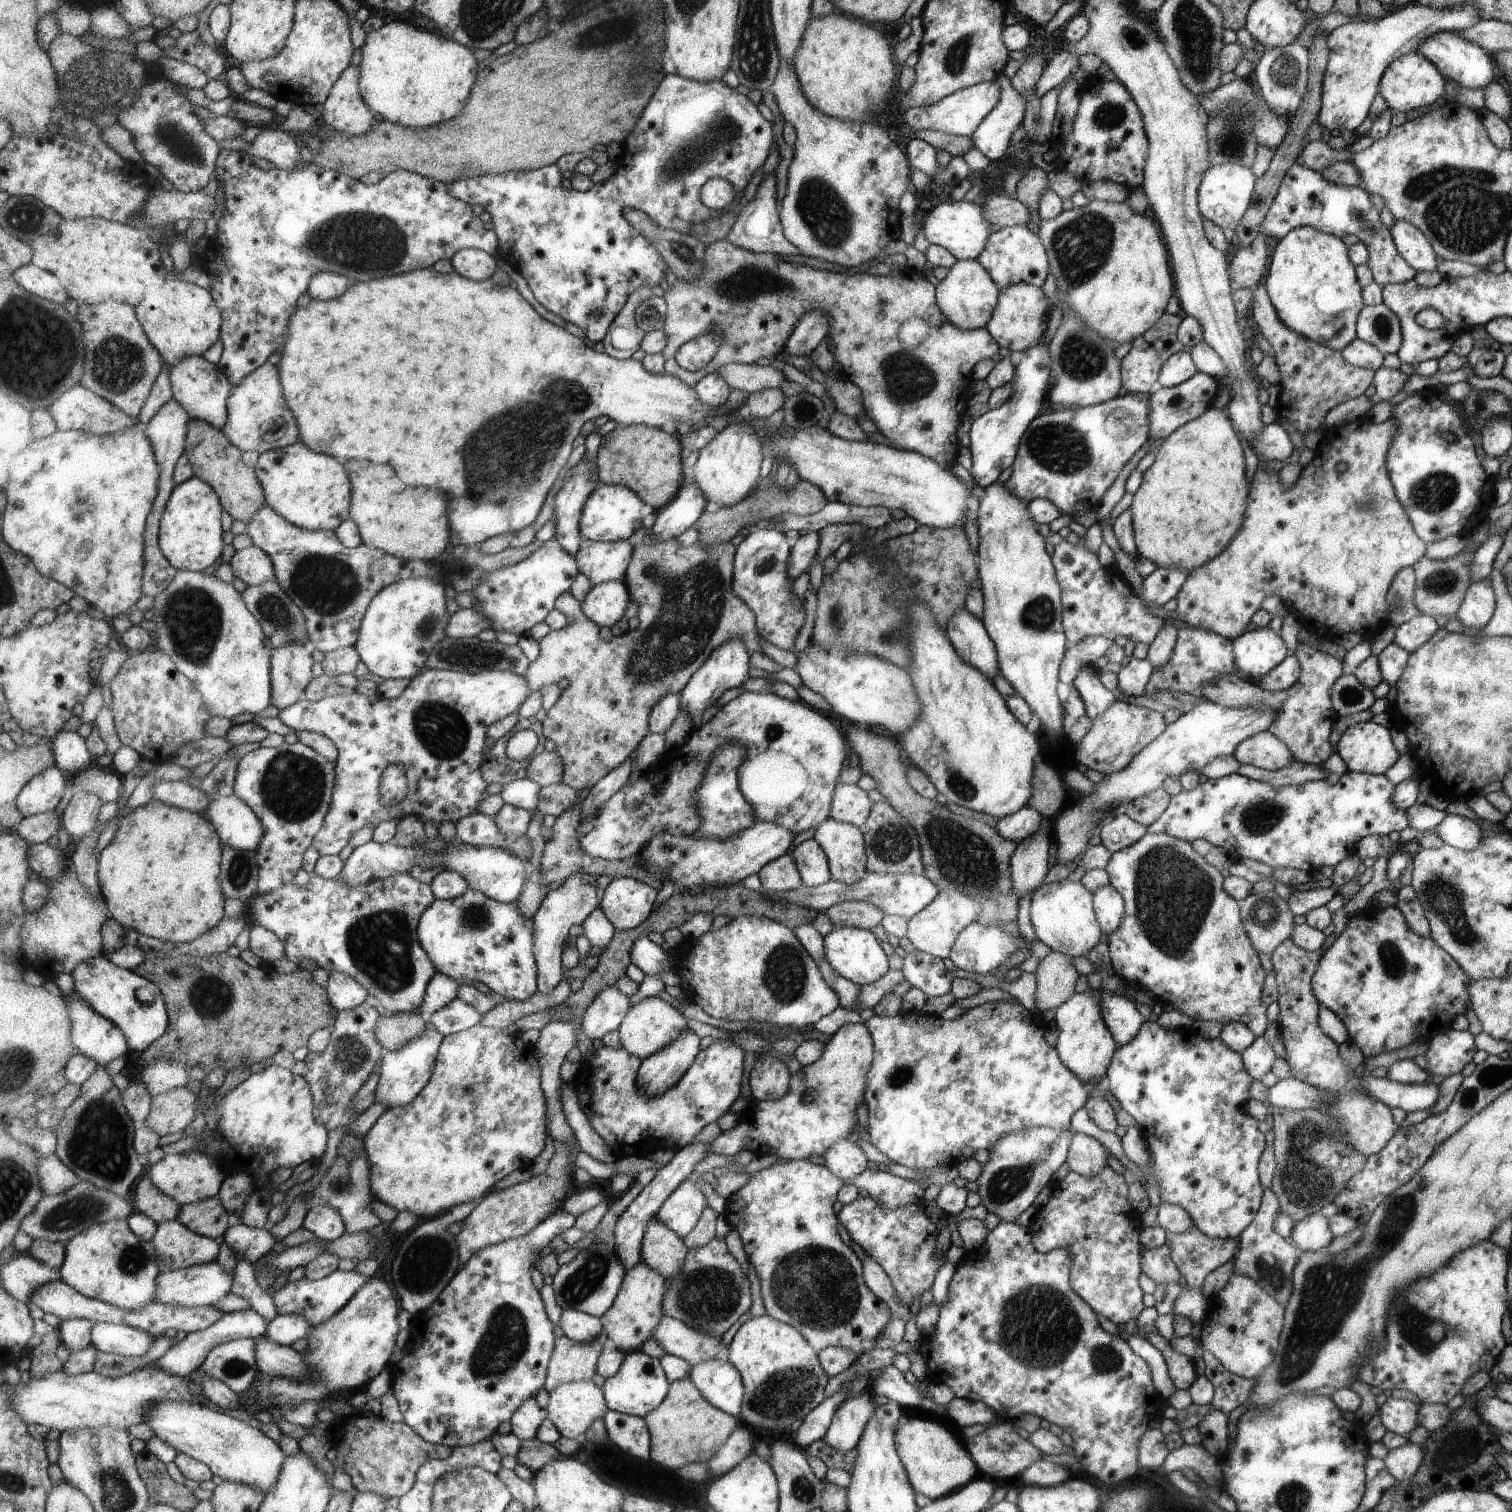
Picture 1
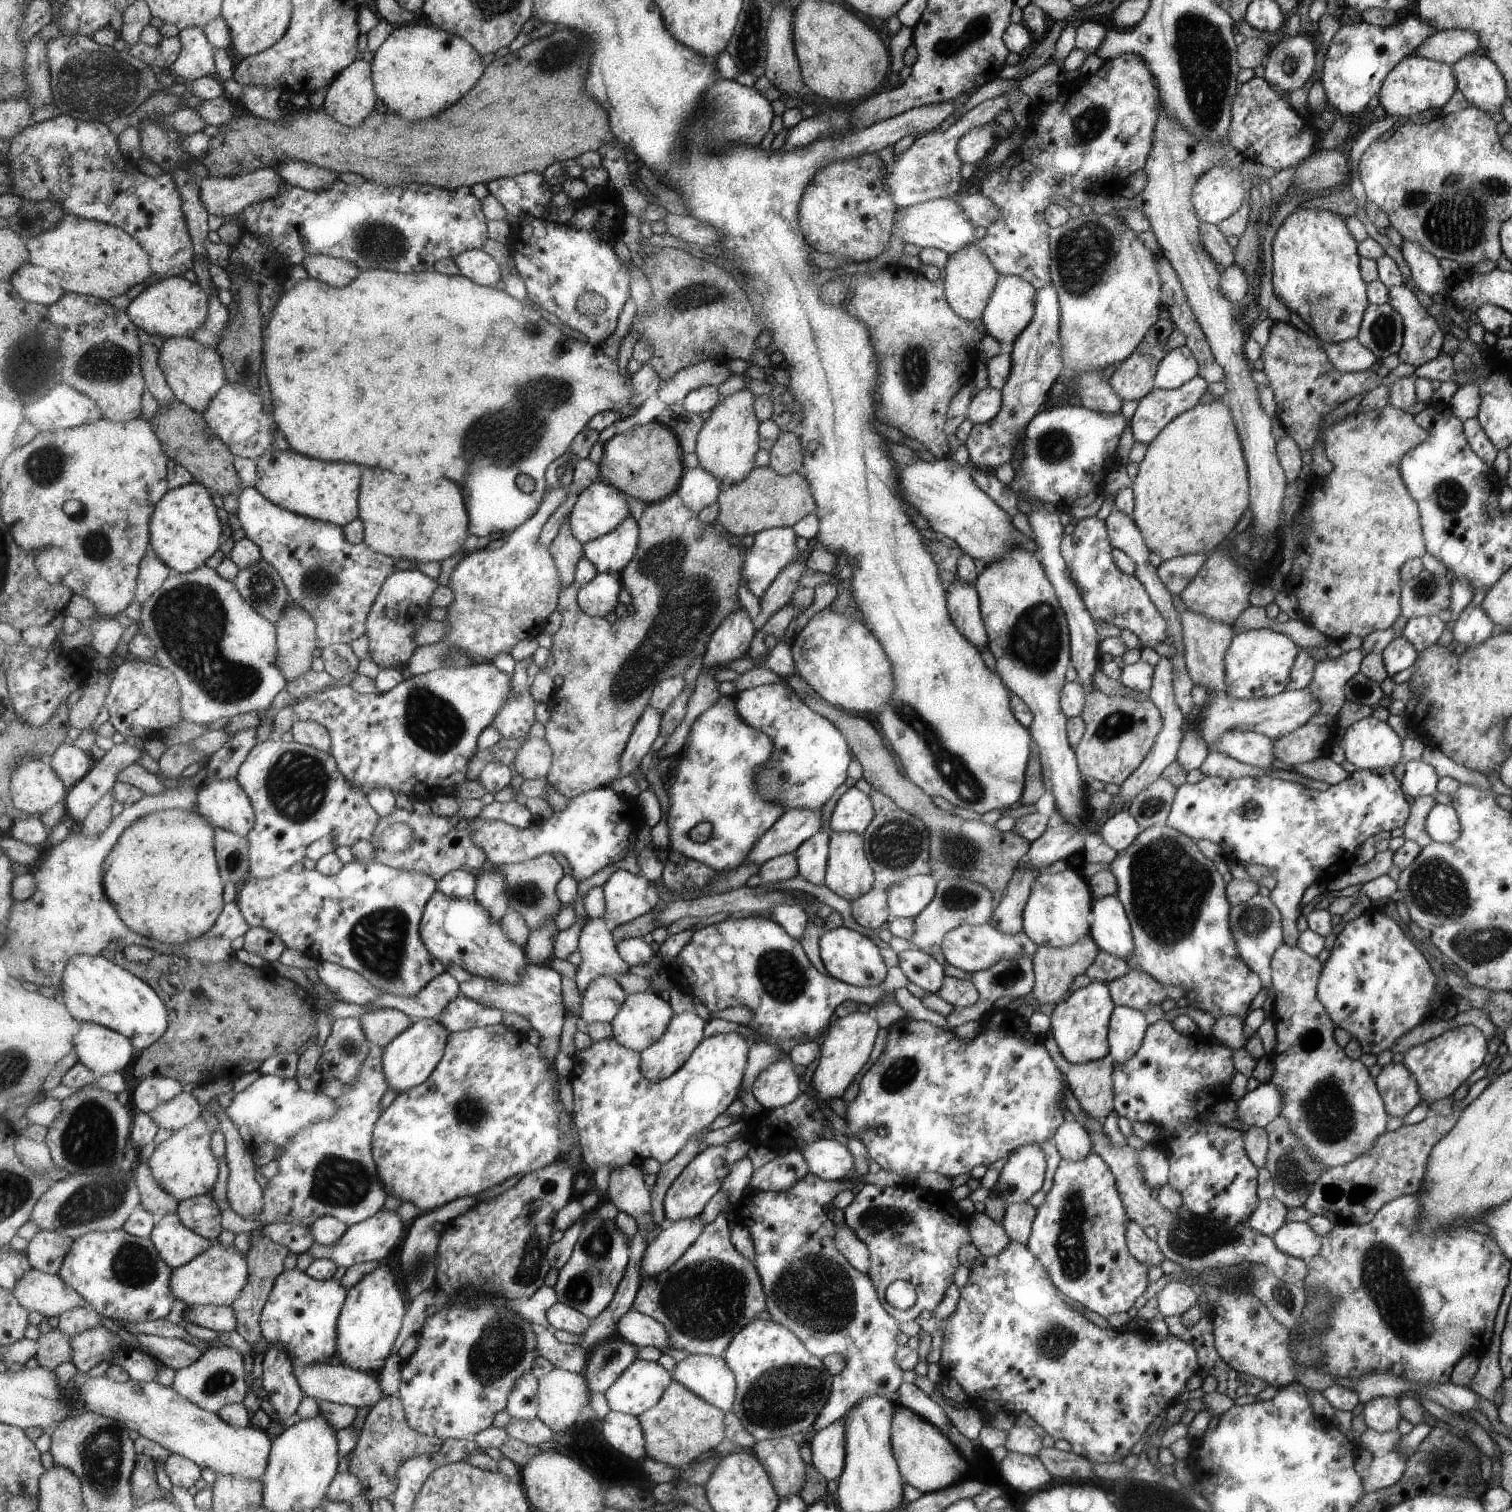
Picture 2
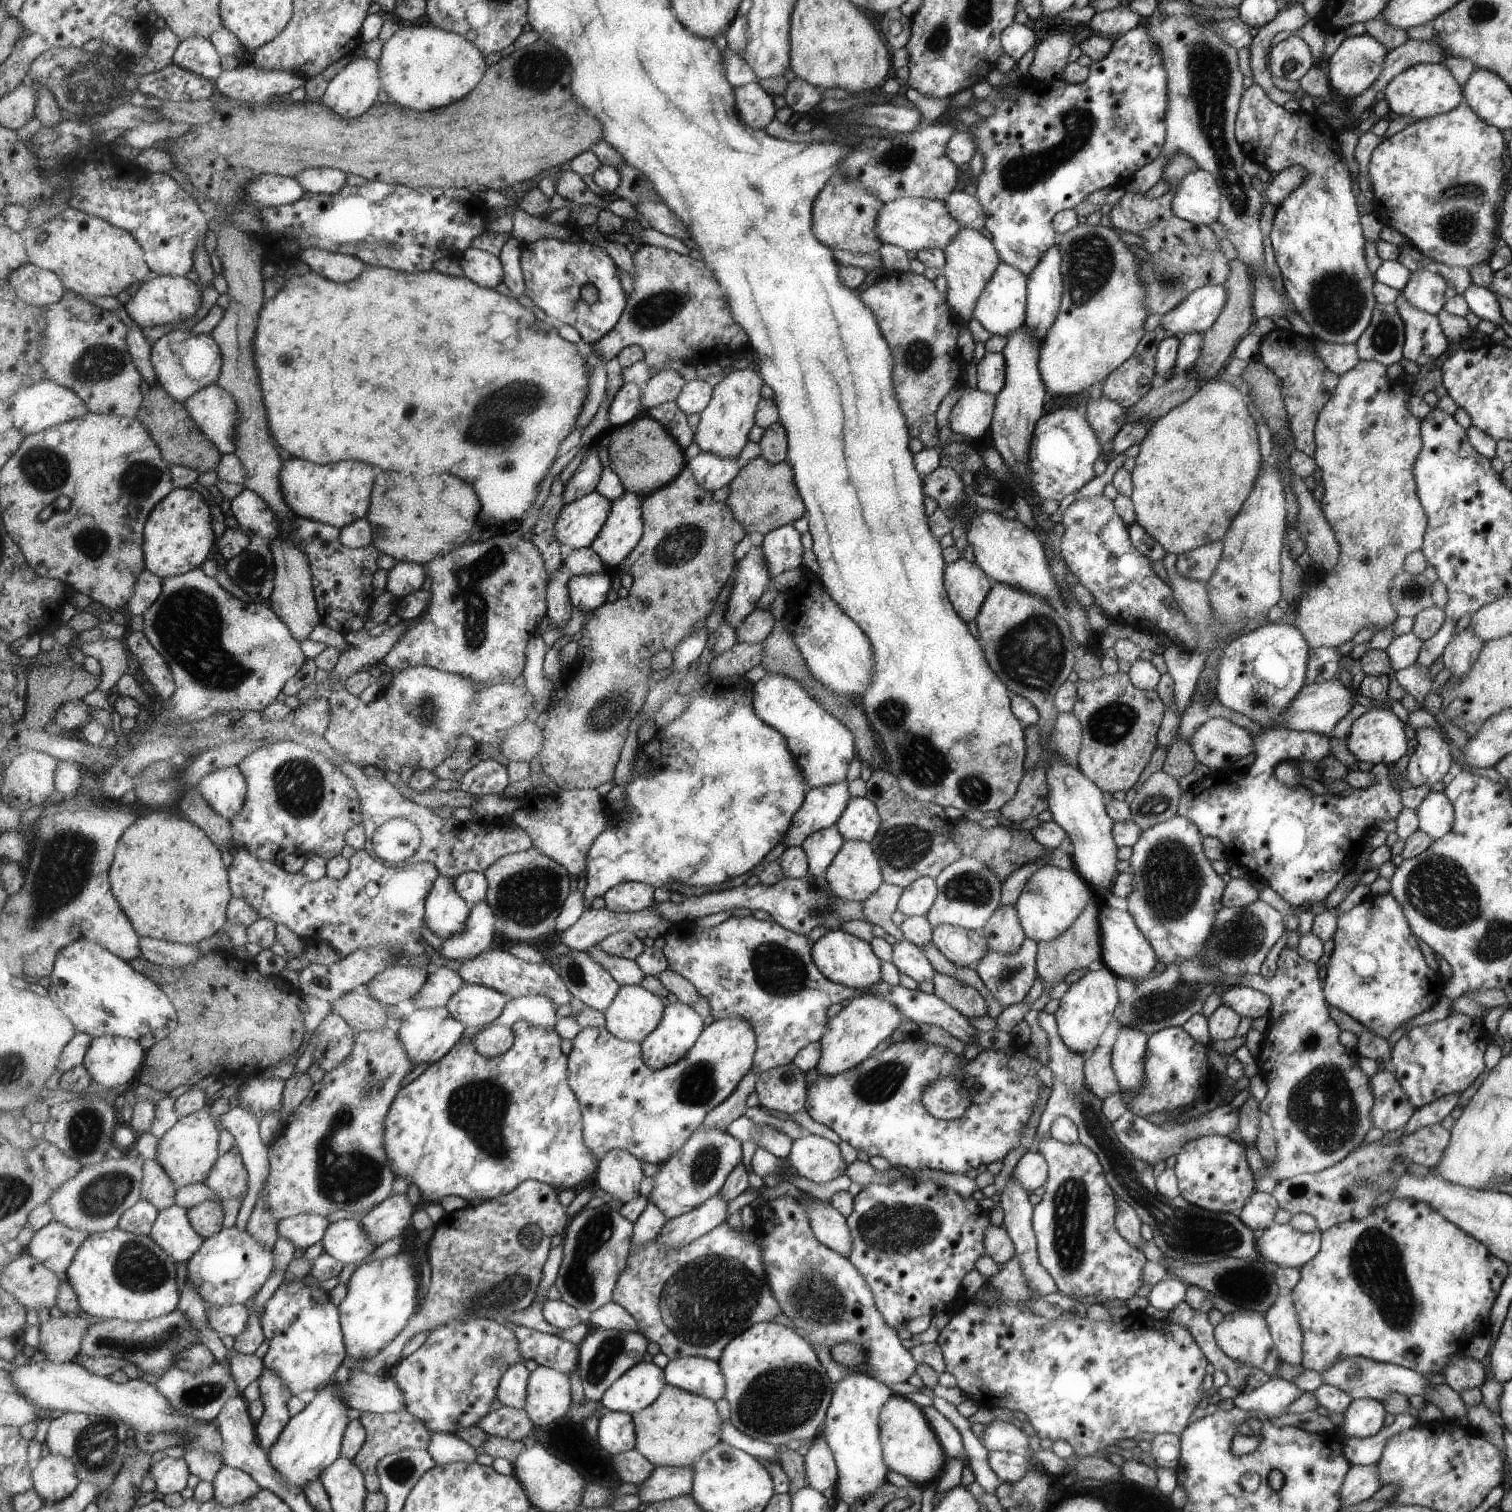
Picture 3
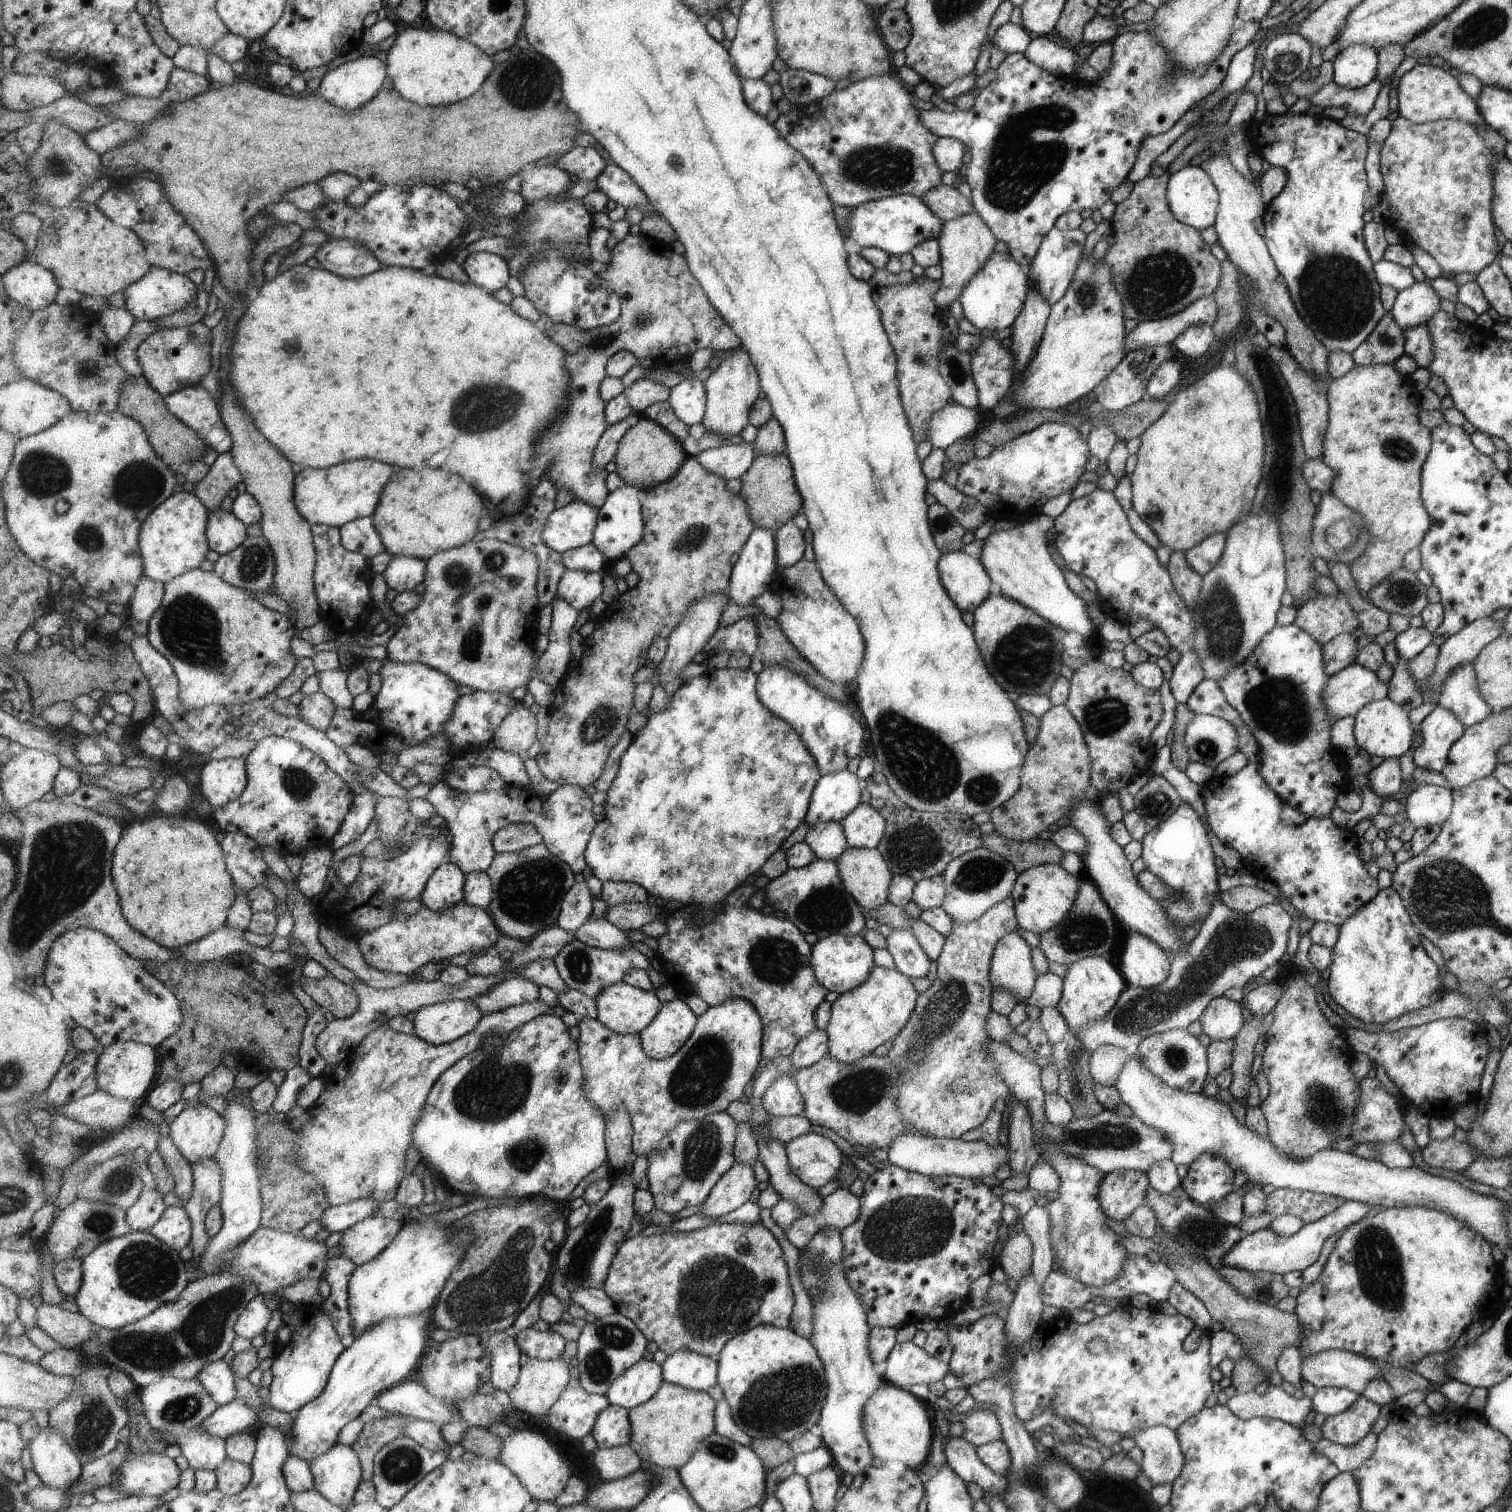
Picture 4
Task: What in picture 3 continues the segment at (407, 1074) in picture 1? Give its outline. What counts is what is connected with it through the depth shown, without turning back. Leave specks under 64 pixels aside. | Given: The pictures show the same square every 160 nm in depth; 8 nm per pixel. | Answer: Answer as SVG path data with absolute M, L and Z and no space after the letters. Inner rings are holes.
M447 1007L438 1009L417 1009L404 1017L397 1029L399 1038L414 1064L437 1063L445 1058L457 1041L463 1036L466 1024L455 1018Z

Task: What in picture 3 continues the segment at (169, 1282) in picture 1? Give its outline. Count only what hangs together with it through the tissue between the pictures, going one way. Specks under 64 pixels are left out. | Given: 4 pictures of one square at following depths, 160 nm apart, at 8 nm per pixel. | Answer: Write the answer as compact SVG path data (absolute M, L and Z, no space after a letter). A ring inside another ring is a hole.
M235 1226L225 1228L216 1235L205 1239L203 1246L197 1251L197 1254L188 1260L186 1264L187 1280L194 1285L195 1290L203 1297L208 1306L238 1305L244 1304L247 1299L254 1297L259 1292L265 1282L269 1280L269 1276L273 1274L273 1266L275 1266L275 1256L272 1249L265 1247L247 1230L239 1230Z

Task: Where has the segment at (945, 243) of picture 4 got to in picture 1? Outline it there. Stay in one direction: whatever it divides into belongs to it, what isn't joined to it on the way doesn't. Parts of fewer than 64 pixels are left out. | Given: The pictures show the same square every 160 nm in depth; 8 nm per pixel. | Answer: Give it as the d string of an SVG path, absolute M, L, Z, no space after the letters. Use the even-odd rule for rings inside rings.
M976 259L956 260L948 268L946 276L935 286L935 300L942 315L952 325L970 331L986 326L1000 292L1001 288Z

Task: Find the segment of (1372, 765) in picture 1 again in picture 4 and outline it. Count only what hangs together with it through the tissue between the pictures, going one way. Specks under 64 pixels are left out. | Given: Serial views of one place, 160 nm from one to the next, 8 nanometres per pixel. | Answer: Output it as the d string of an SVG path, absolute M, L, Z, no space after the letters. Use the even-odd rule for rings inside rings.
M1386 696L1367 703L1354 716L1354 737L1358 748L1365 750L1367 755L1397 759L1411 748L1411 736L1413 732L1407 712Z

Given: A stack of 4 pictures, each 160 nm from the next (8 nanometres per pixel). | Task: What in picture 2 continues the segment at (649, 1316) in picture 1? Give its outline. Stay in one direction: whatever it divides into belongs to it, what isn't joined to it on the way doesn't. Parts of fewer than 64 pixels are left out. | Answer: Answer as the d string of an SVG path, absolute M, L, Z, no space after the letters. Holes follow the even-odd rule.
M699 1216L695 1219L681 1219L664 1225L662 1234L645 1252L641 1272L647 1278L667 1272L691 1248L707 1226Z

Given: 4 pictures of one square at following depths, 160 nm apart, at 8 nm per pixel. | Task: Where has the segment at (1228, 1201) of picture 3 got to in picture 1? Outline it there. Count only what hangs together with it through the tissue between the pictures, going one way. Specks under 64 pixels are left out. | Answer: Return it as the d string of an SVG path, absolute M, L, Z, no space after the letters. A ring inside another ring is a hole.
M1145 1020L1129 1042L1119 1045L1106 1070L1104 1084L1107 1089L1119 1102L1120 1108L1133 1117L1142 1136L1153 1144L1149 1158L1154 1170L1154 1178L1157 1180L1156 1185L1161 1202L1177 1205L1185 1210L1191 1217L1194 1228L1210 1239L1239 1240L1241 1232L1251 1224L1258 1212L1258 1208L1261 1206L1263 1188L1261 1177L1258 1175L1258 1164L1261 1156L1263 1156L1265 1142L1263 1142L1263 1134L1259 1134L1259 1130L1257 1130L1255 1119L1244 1115L1240 1111L1240 1108L1243 1108L1243 1104L1250 1099L1249 1085L1252 1080L1253 1078L1251 1078L1245 1067L1242 1052L1237 1052L1227 1046L1219 1037L1207 1039L1207 1036L1200 1036L1199 1032L1187 1028L1167 1030L1159 1026L1155 1021L1149 1022Z

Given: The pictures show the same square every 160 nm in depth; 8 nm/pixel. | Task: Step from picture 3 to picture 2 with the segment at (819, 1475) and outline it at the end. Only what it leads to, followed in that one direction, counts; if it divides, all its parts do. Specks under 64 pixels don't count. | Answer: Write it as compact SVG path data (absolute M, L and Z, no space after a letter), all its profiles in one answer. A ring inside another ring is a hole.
M805 1173L791 1188L784 1191L756 1191L743 1195L733 1207L736 1222L748 1228L754 1244L755 1261L766 1292L766 1315L786 1326L815 1356L840 1354L846 1362L841 1372L833 1376L829 1399L814 1420L815 1435L811 1438L811 1464L826 1481L841 1474L844 1465L844 1428L841 1418L864 1395L886 1395L898 1390L903 1383L903 1370L893 1355L897 1354L897 1322L886 1311L870 1277L859 1272L835 1246L832 1237L836 1228L825 1216L823 1206L829 1205L837 1194L851 1190L859 1181L855 1174L851 1179L826 1181L813 1173Z

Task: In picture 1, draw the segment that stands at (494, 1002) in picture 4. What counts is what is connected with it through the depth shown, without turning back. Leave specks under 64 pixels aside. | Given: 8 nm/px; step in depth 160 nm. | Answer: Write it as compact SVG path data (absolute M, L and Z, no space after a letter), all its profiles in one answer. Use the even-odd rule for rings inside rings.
M452 1000L431 1014L430 1022L445 1036L458 1033L478 1024L483 1015L462 1000Z

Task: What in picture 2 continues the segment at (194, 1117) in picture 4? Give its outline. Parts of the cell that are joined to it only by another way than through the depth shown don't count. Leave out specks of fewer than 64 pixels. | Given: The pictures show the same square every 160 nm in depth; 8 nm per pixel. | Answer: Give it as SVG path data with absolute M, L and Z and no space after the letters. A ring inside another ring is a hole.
M199 1117L184 1129L173 1132L173 1136L160 1143L148 1160L157 1182L180 1201L209 1194L219 1178L219 1162L211 1152L211 1134L205 1120Z

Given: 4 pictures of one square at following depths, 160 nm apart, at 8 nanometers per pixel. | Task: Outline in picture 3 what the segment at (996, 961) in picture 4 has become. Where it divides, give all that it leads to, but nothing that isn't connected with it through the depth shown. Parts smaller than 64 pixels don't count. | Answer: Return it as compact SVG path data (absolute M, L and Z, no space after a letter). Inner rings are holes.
M1014 904L998 905L979 932L987 941L988 952L995 951L1003 954L1015 952L1026 937Z

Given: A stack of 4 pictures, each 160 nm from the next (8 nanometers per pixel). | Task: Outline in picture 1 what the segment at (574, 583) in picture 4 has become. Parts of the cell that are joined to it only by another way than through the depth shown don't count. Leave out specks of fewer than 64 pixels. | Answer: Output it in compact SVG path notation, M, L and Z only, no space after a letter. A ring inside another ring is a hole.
M610 580L595 585L582 602L585 614L599 626L613 628L633 600L625 580Z

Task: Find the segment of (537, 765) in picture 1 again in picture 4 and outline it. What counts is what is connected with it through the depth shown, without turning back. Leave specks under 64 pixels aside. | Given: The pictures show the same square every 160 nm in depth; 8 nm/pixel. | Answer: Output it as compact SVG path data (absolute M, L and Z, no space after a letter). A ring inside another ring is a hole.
M521 702L506 716L493 740L495 748L525 755L537 742L537 718Z

